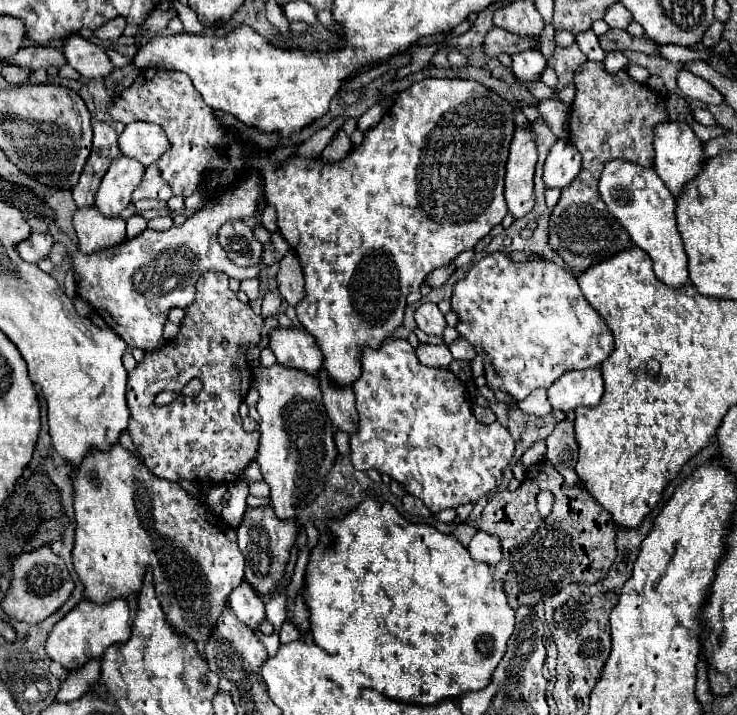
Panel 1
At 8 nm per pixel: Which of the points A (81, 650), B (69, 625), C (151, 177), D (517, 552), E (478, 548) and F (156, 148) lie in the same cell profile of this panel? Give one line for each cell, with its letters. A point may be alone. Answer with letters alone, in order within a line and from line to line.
A B
C
D
E
F

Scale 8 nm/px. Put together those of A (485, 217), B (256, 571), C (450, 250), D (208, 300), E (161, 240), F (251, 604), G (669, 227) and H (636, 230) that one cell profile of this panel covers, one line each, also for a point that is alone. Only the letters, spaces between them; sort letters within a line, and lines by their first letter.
A C
B
D
E
F
G H

